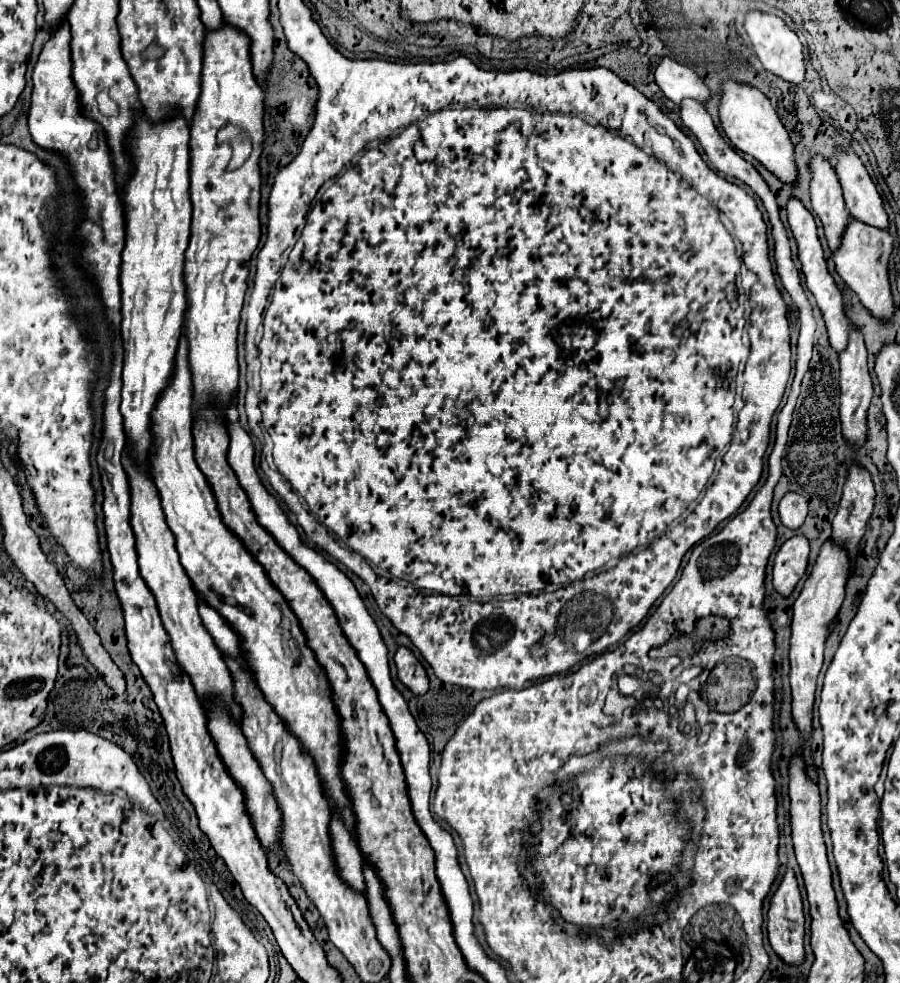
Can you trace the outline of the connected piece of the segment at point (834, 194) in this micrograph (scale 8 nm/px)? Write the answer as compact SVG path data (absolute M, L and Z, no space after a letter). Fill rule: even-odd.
M816 155L810 167L812 167L812 183L810 183L812 209L816 211L816 215L824 225L824 235L830 251L836 251L850 223L850 213L844 207L840 181L832 165L820 155Z

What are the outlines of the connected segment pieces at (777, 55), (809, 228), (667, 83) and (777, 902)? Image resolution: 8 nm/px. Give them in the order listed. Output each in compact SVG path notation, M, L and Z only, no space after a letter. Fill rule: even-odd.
M750 11L746 15L744 27L746 27L746 33L748 33L748 37L754 45L754 51L758 55L758 59L762 61L764 69L768 69L770 73L774 73L774 75L778 75L784 81L794 83L794 85L800 85L804 81L806 65L804 65L802 43L796 37L796 33L790 27L786 27L786 23L780 17L768 15L768 13L762 13L762 11Z
M790 199L790 203L788 203L788 223L790 223L790 229L792 229L796 245L798 245L798 259L802 263L802 273L806 277L806 287L812 291L812 295L814 295L820 311L822 311L822 317L826 321L828 341L830 341L830 345L832 345L832 349L836 353L842 353L846 349L846 345L848 345L850 321L848 321L848 317L844 313L842 293L840 293L840 289L836 287L832 275L826 269L826 261L824 261L824 255L822 255L822 247L820 247L820 239L818 239L818 233L816 233L814 217L798 199Z
M668 57L656 65L656 83L662 93L676 105L680 105L680 101L686 97L706 103L712 95L706 83L690 67L684 67Z
M788 867L786 875L778 887L778 891L770 899L768 909L768 941L774 949L774 953L788 965L800 965L806 959L804 953L804 913L802 913L802 897L798 891L798 883L794 877L794 871Z

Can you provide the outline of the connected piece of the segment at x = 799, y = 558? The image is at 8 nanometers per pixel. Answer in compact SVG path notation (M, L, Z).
M802 535L788 539L780 547L774 561L774 589L782 597L788 597L802 579L802 575L806 573L808 555L810 555L808 539L804 539Z

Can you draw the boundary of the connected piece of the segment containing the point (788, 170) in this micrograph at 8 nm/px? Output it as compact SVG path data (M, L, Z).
M726 81L724 85L724 95L720 101L720 121L726 137L732 141L732 145L760 161L770 173L774 173L782 183L794 185L798 179L798 169L796 169L796 159L794 159L794 143L780 123L774 107L770 105L768 97L760 93L758 89L736 83L736 81Z

